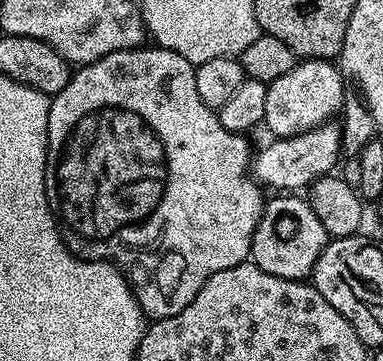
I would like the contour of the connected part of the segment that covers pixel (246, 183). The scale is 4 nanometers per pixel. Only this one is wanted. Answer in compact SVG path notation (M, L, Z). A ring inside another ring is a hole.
M157 45L133 47L127 51L108 53L91 63L81 64L71 74L68 85L64 85L64 89L60 89L60 93L53 96L50 100L50 112L48 113L48 149L46 150L46 196L50 202L50 208L54 210L54 218L58 221L58 226L62 232L62 239L71 253L80 256L82 259L100 259L114 264L130 283L130 288L134 291L134 296L140 305L143 315L149 317L151 320L172 317L176 313L180 313L180 309L184 309L184 305L188 305L188 301L192 301L192 297L196 297L196 293L204 285L204 281L208 281L208 277L212 277L212 273L220 273L224 269L232 269L236 265L240 265L250 259L252 237L254 236L256 225L262 216L264 206L264 198L262 199L262 194L264 194L263 188L248 174L252 167L252 150L250 151L249 138L246 135L237 135L228 129L224 129L224 125L220 125L215 108L204 105L204 101L200 101L200 93L196 90L196 73L194 69L195 64L184 61L184 57L180 57L180 53L172 53L168 49Z

